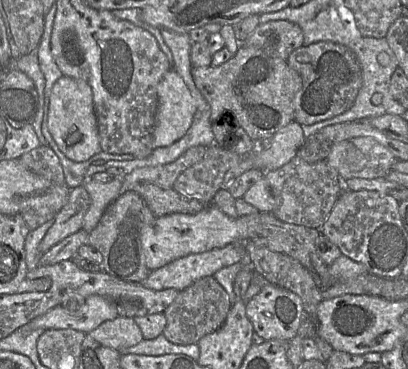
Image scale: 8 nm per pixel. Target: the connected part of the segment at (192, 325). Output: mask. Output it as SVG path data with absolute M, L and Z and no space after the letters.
M214 276L203 277L181 290L163 312L166 317L166 326L162 334L174 344L197 344L202 337L216 331L223 325L231 306L228 293Z

